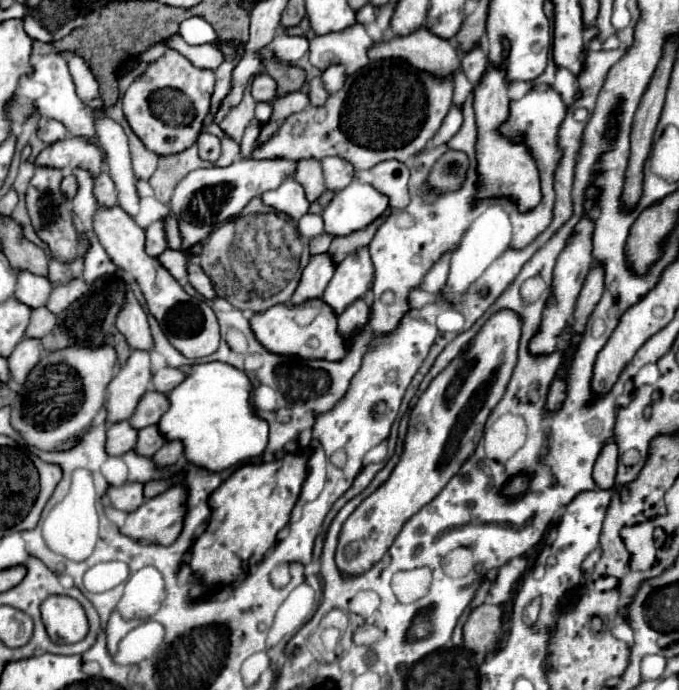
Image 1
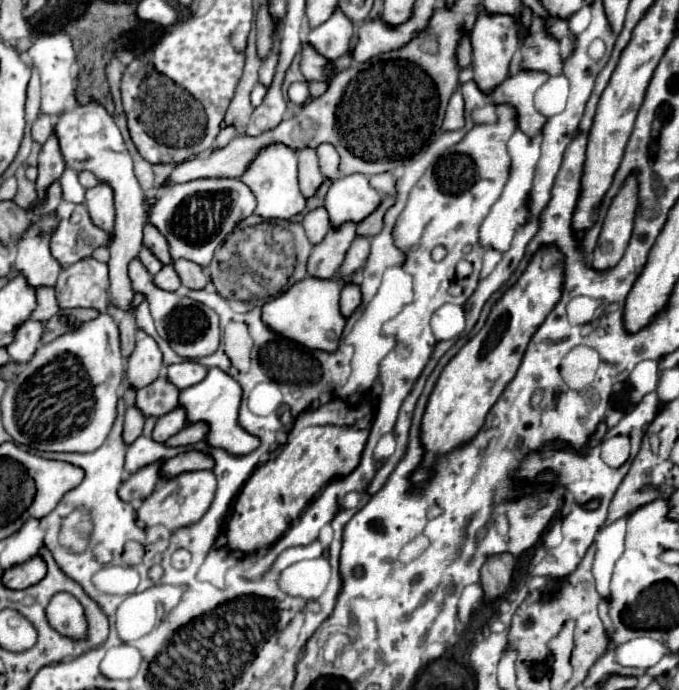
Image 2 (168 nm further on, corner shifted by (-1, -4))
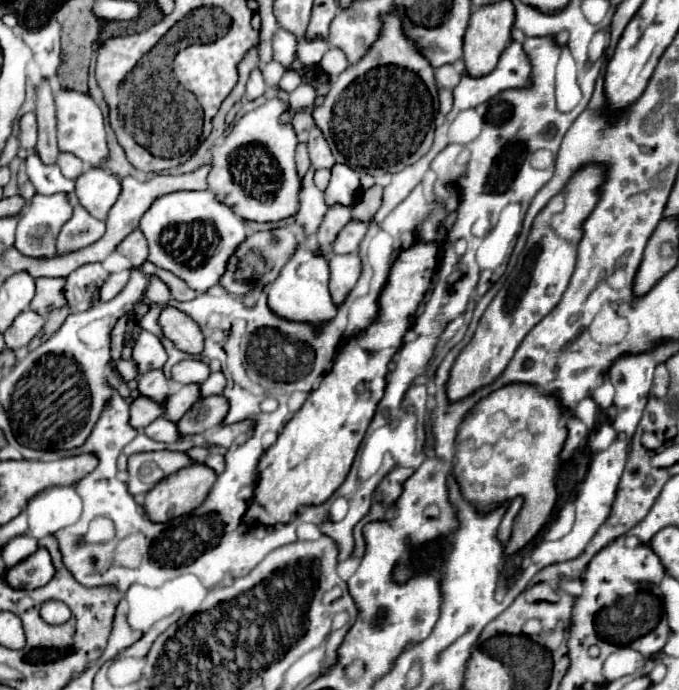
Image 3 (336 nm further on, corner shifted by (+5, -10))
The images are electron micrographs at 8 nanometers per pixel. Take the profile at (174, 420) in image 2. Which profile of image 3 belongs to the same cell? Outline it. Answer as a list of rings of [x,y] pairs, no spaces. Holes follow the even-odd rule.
[[[183,385],[175,395],[169,397],[163,417],[173,419],[173,423],[177,423],[197,399],[199,399],[199,385]]]

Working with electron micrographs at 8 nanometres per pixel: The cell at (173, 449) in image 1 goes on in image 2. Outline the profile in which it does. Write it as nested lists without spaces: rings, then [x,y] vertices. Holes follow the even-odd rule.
[[[197,421],[197,423],[189,423],[185,425],[179,433],[171,435],[165,443],[171,445],[171,447],[177,447],[177,445],[191,445],[191,443],[197,443],[201,439],[205,439],[209,431],[209,425],[205,421]]]

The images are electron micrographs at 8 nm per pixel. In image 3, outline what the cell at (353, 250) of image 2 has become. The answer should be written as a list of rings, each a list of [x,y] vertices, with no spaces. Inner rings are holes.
[[[351,221],[347,223],[347,227],[339,233],[339,237],[333,243],[333,253],[337,255],[347,255],[347,253],[357,253],[359,245],[367,233],[367,223],[359,223],[359,221]]]

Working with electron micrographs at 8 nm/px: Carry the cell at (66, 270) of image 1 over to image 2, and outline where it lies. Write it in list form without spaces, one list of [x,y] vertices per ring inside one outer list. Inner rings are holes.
[[[81,203],[69,219],[59,221],[55,237],[51,237],[51,253],[65,267],[91,255],[107,239],[109,235],[91,221],[87,207]]]

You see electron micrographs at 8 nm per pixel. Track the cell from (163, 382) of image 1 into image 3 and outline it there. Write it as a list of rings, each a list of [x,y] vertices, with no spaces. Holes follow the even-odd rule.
[[[185,359],[181,363],[177,363],[171,369],[171,379],[181,383],[181,385],[189,385],[189,383],[197,383],[201,385],[207,377],[209,377],[209,367],[199,361],[199,359]]]

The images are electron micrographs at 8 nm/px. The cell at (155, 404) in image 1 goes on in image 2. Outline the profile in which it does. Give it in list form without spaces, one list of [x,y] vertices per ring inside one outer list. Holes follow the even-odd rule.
[[[159,375],[153,383],[137,391],[137,403],[145,417],[161,417],[179,405],[179,389],[165,377]]]

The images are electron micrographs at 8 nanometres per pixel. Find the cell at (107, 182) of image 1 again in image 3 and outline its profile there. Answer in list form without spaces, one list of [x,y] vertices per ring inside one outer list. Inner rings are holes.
[[[61,153],[59,159],[57,159],[57,165],[59,165],[61,173],[63,173],[67,179],[73,179],[73,181],[85,171],[83,161],[77,159],[77,157],[71,155],[71,153]]]

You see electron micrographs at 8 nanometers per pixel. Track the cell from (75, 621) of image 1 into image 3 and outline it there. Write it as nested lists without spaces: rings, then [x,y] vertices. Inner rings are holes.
[[[47,601],[41,607],[41,617],[49,625],[61,625],[61,623],[65,623],[71,617],[71,611],[61,601]]]

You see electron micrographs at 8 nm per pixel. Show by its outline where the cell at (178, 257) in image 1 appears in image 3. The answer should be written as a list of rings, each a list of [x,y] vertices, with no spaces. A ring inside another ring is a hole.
[[[155,275],[151,277],[151,283],[145,291],[145,297],[149,303],[157,303],[157,305],[163,305],[171,299],[171,291],[169,287],[165,287],[165,283],[161,283],[161,279],[157,279]]]

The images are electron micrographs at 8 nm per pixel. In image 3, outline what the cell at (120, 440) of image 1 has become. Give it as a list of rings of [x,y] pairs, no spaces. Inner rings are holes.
[[[137,397],[131,403],[131,417],[129,423],[133,429],[141,431],[143,427],[147,427],[151,421],[155,421],[159,415],[163,415],[163,407],[159,407],[155,401],[147,399],[147,397]]]

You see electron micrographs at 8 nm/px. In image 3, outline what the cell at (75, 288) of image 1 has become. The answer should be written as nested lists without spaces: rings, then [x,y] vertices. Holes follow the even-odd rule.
[[[91,263],[75,269],[67,279],[65,279],[65,299],[67,305],[75,311],[87,311],[93,301],[99,301],[101,287],[107,279],[107,271],[103,269],[101,263]]]

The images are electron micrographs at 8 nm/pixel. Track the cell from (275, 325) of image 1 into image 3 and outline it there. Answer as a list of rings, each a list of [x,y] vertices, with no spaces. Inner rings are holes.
[[[297,247],[295,255],[281,269],[281,275],[277,277],[277,281],[273,285],[269,285],[267,303],[275,315],[281,315],[281,319],[313,323],[313,327],[317,327],[317,331],[321,331],[321,327],[337,315],[337,307],[331,303],[331,295],[329,295],[327,261],[323,257],[313,255],[313,251],[305,251],[303,247]]]

